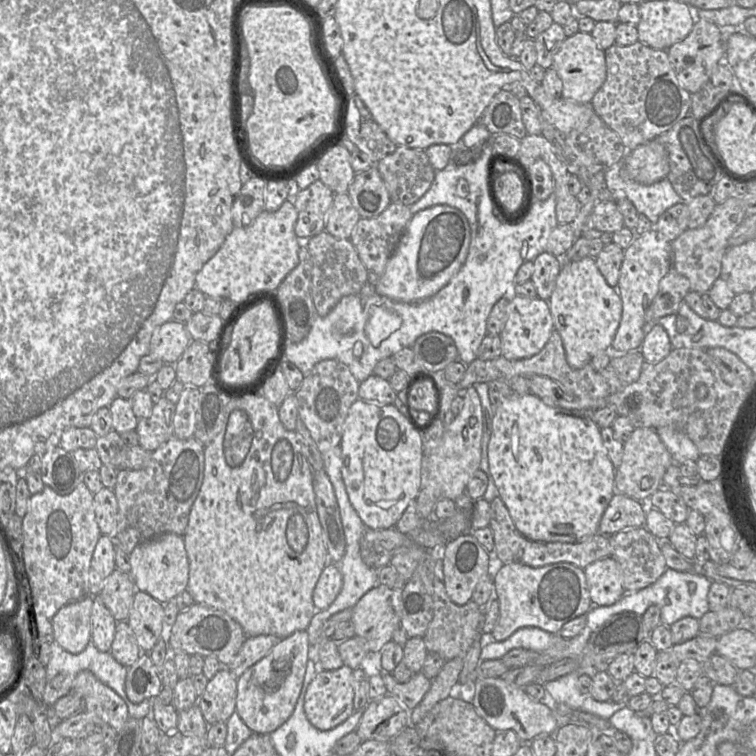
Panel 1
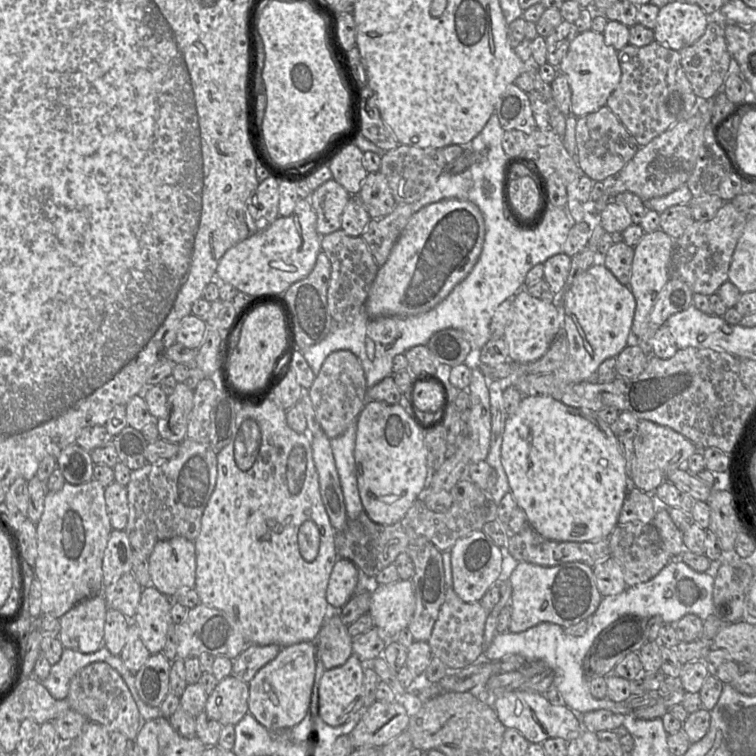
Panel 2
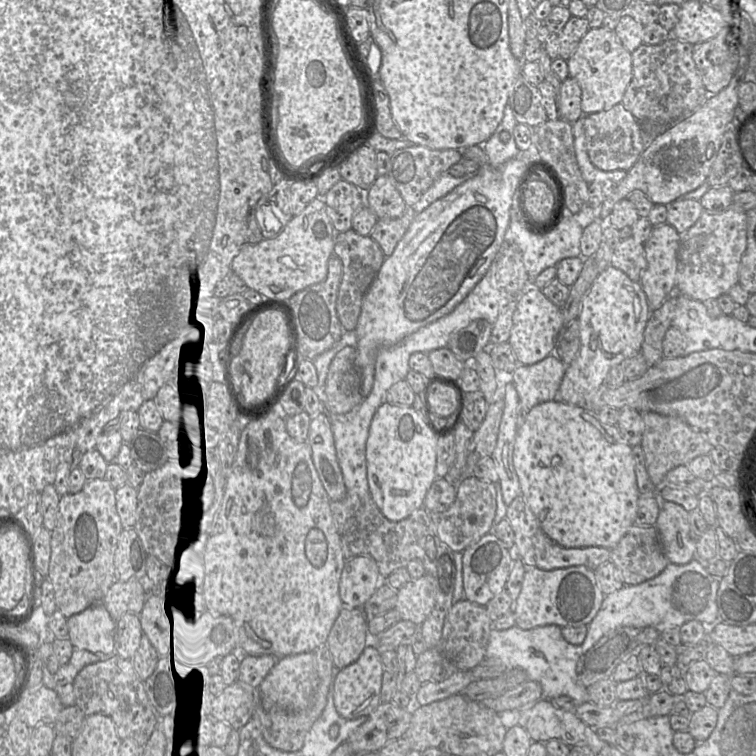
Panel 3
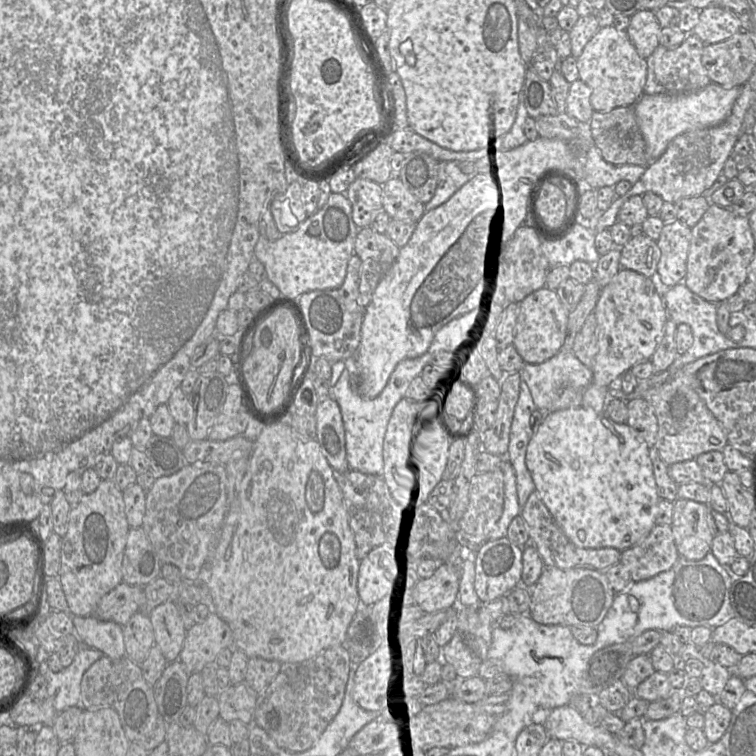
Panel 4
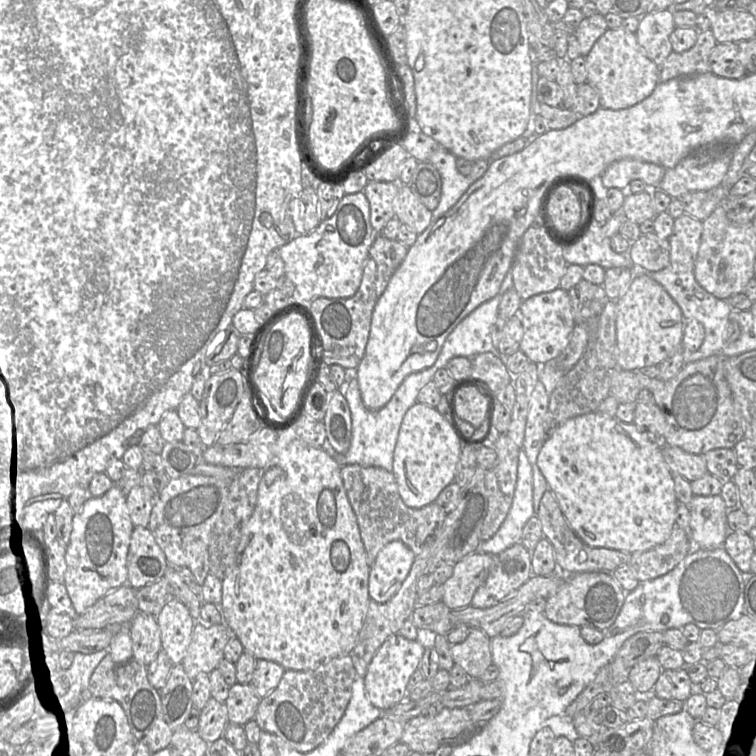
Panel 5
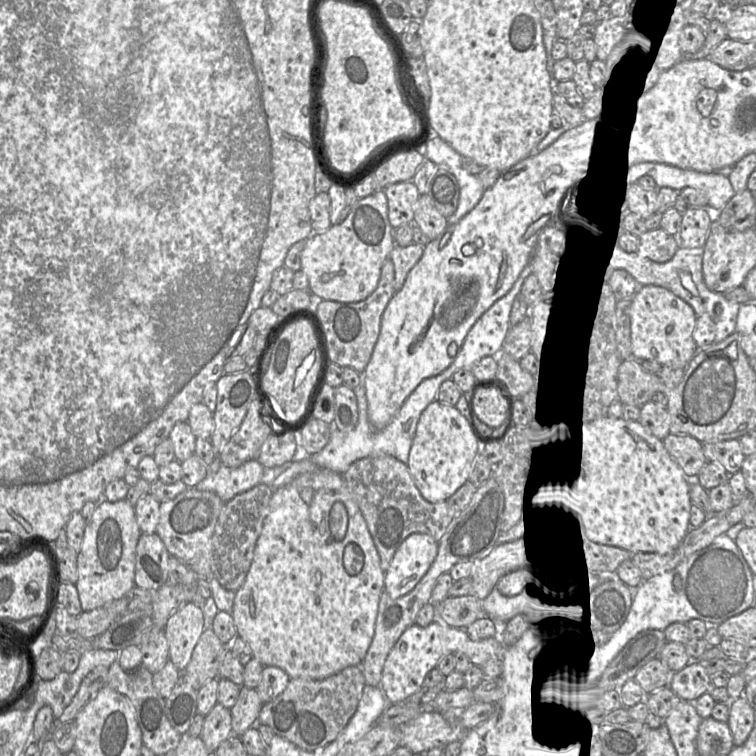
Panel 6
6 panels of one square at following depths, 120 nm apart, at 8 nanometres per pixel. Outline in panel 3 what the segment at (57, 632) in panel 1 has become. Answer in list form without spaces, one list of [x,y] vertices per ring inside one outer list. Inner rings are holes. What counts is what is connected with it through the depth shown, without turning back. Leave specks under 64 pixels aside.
[[[101,602],[67,618],[67,627],[68,639],[75,649],[102,657],[115,654],[116,621]]]

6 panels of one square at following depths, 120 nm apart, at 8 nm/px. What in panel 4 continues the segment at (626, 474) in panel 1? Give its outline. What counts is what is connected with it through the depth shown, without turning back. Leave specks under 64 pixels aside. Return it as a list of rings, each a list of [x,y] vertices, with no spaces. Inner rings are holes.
[[[679,379],[647,389],[644,398],[654,409],[658,421],[658,433],[654,448],[668,466],[682,461],[696,459],[708,451],[722,451],[726,446],[726,430],[709,410],[697,391],[683,384]]]

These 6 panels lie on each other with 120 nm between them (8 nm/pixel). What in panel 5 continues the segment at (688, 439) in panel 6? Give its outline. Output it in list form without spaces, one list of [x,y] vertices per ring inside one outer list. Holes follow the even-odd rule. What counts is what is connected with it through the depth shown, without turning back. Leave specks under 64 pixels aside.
[[[665,445],[663,456],[672,473],[677,473],[689,482],[703,477],[707,472],[704,455],[688,453],[677,446]]]

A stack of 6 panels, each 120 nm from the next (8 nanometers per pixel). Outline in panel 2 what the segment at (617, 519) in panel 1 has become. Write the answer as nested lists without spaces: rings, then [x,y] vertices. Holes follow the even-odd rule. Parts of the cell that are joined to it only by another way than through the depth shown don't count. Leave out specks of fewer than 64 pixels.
[[[630,486],[618,517],[618,524],[635,521],[650,524],[655,515],[656,510],[651,495]]]

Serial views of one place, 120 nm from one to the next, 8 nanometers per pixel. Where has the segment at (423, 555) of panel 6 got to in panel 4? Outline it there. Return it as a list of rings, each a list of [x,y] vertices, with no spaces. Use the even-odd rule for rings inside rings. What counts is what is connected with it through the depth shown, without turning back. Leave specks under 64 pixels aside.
[[[389,545],[371,550],[360,560],[357,589],[363,607],[392,593],[400,581],[398,558]]]

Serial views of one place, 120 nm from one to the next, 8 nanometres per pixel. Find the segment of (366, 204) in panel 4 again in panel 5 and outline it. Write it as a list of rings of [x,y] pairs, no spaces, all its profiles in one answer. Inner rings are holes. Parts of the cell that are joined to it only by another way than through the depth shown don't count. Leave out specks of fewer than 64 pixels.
[[[369,181],[363,193],[370,205],[370,222],[374,230],[381,233],[388,222],[395,217],[393,201],[399,190],[399,181]]]

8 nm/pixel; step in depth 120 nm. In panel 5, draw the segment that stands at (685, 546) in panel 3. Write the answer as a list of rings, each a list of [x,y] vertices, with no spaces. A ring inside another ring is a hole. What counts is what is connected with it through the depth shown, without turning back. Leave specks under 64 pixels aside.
[[[720,495],[715,496],[694,496],[687,504],[690,511],[689,537],[693,548],[713,550],[723,547],[725,539],[733,533],[727,525],[728,509]]]

